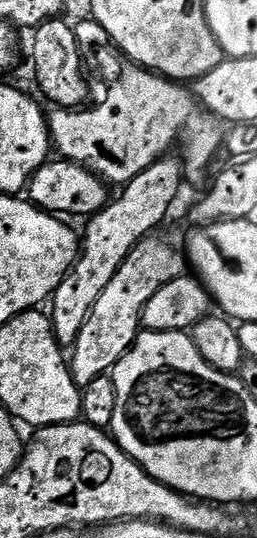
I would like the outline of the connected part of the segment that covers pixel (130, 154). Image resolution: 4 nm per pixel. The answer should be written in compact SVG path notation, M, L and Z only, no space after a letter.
M109 49L105 63L109 67L123 65L98 107L48 112L49 137L56 154L58 151L62 160L95 172L106 184L124 185L158 159L166 158L181 135L184 178L188 182L189 179L193 183L203 182L217 150L223 147L222 124L199 106L188 86L146 71L136 63L123 62L121 52L116 49Z

